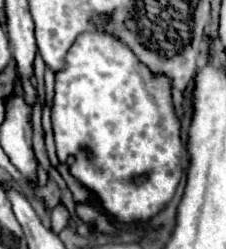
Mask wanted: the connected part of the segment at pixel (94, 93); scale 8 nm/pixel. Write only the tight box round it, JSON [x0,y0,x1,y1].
[51,30,183,224]

